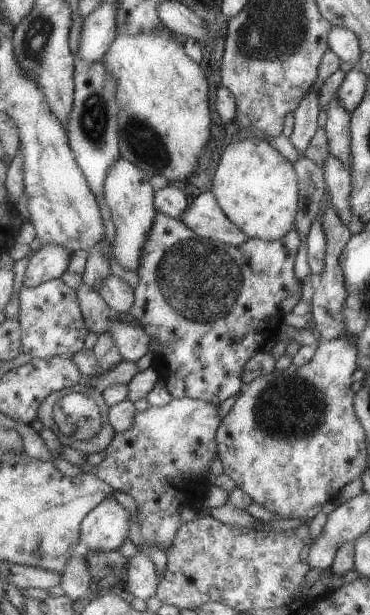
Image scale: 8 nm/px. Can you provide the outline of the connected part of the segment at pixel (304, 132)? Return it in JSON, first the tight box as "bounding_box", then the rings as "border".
{"bounding_box":[289,84,320,157],"border":[[[315,84],[312,88],[303,96],[301,103],[294,111],[294,128],[289,137],[297,151],[302,153],[302,157],[304,149],[309,145],[311,138],[318,130],[317,115],[319,115],[318,97],[320,90],[317,90]]]}

